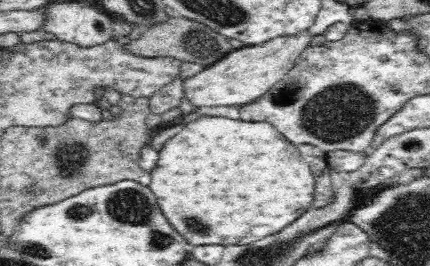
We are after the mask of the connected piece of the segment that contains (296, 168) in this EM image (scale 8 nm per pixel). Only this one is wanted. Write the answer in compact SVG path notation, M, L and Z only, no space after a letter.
M201 116L185 124L181 133L177 133L173 139L169 139L163 149L159 152L159 159L156 166L150 171L149 189L157 195L157 203L161 207L161 211L165 213L165 217L169 219L169 223L175 227L177 233L181 233L187 243L191 245L249 245L258 244L257 239L263 239L267 235L279 233L281 229L285 229L289 223L293 223L295 219L299 219L313 201L313 191L315 191L315 177L309 169L309 163L299 155L294 143L287 143L287 139L283 135L279 135L275 126L271 126L267 122L243 123L243 121L235 121L227 117Z

